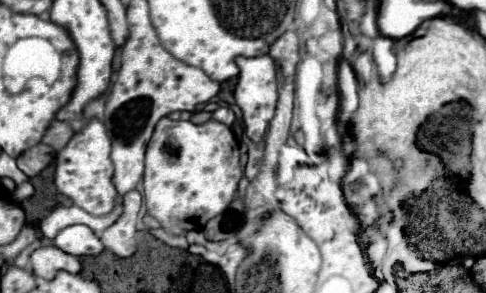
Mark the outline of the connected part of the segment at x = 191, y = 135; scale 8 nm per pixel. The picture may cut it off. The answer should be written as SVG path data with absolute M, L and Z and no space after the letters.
M164 117L146 149L144 199L148 213L172 235L202 227L208 219L228 209L242 177L238 141L230 127L218 121L194 125Z

